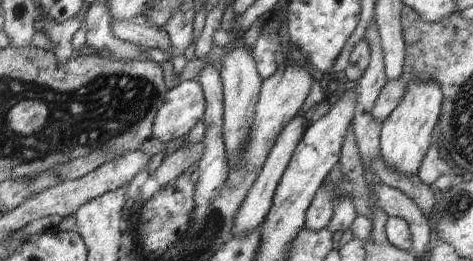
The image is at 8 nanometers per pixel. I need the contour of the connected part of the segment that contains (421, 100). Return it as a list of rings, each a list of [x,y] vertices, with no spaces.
[[[409,80],[400,106],[383,121],[380,136],[381,158],[386,166],[404,176],[416,176],[421,161],[432,145],[432,130],[442,111],[443,93],[435,82]]]

